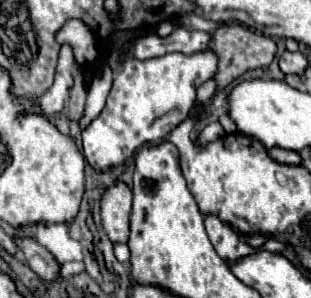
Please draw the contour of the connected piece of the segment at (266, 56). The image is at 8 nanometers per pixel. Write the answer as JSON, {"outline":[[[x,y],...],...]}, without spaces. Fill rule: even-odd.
{"outline":[[[220,23],[214,33],[212,33],[212,43],[210,47],[214,49],[214,53],[218,55],[218,73],[214,75],[218,85],[224,87],[228,85],[232,79],[240,77],[244,71],[248,69],[254,69],[254,67],[264,67],[264,65],[270,65],[270,61],[274,59],[276,55],[276,43],[262,35],[262,33],[256,33],[256,31],[250,31],[248,27],[240,25],[240,23]]]}

